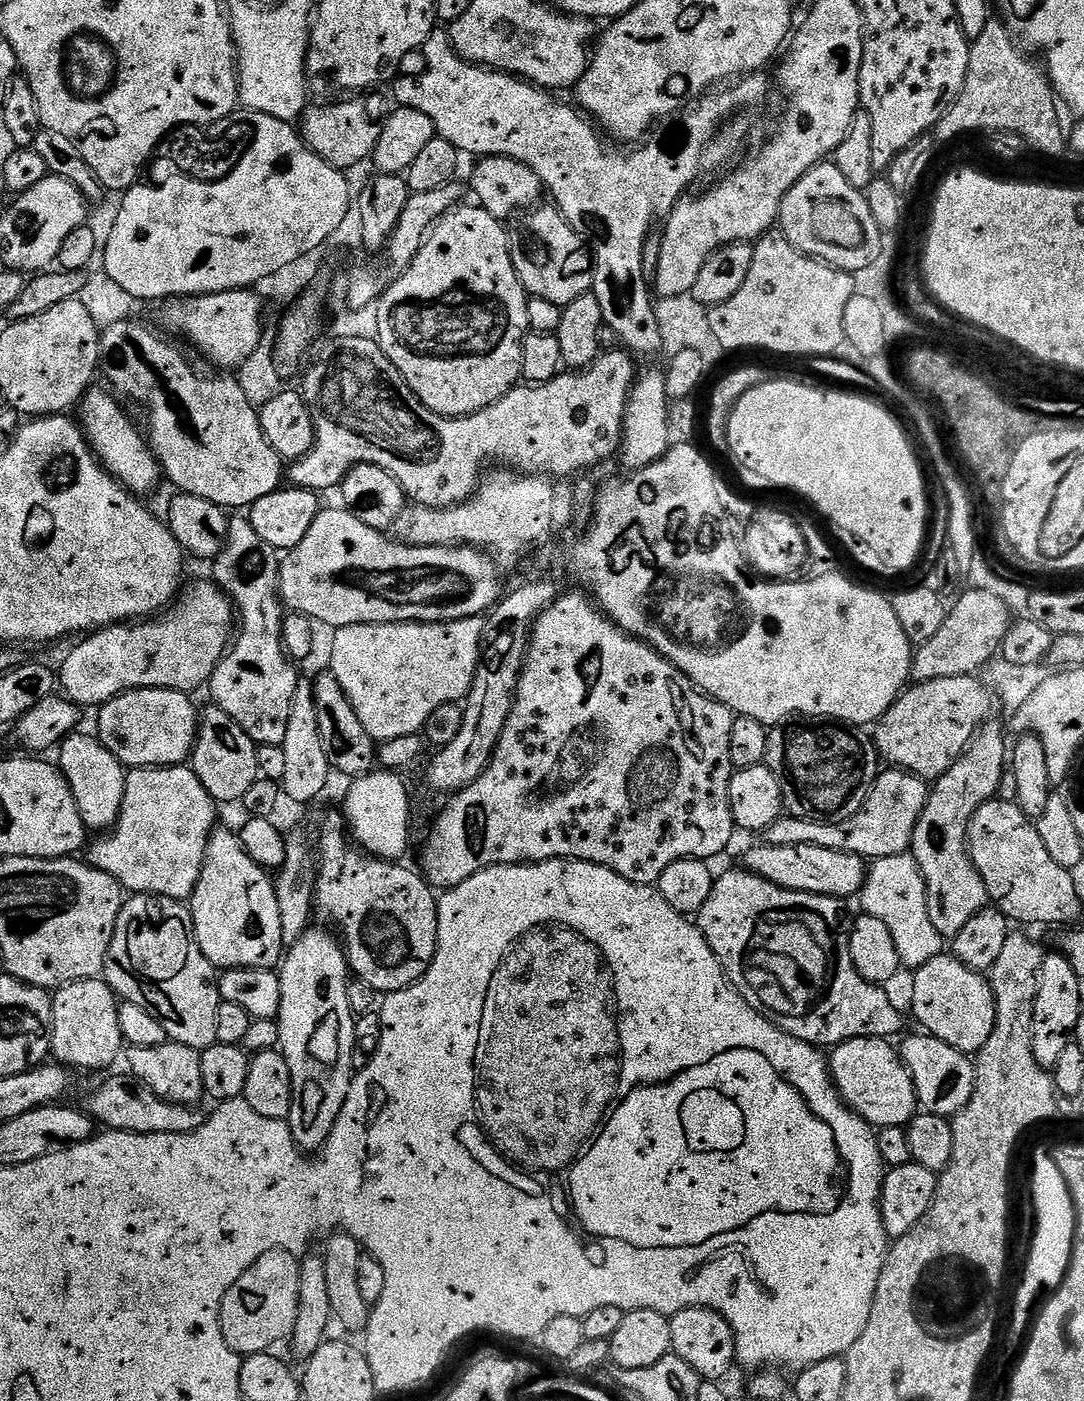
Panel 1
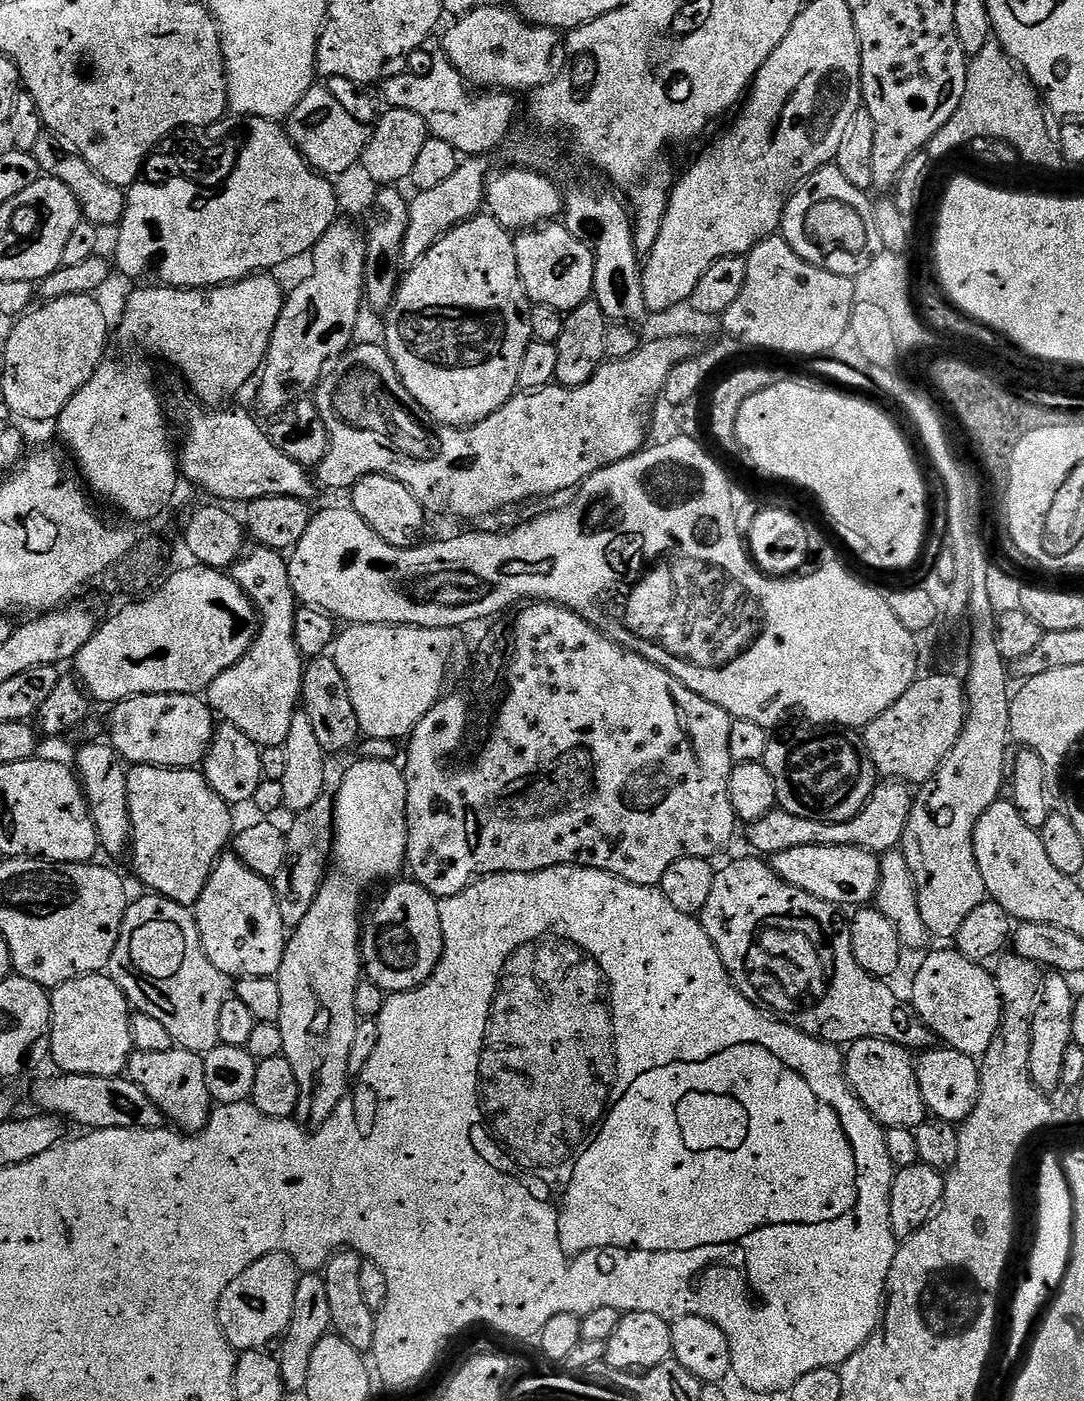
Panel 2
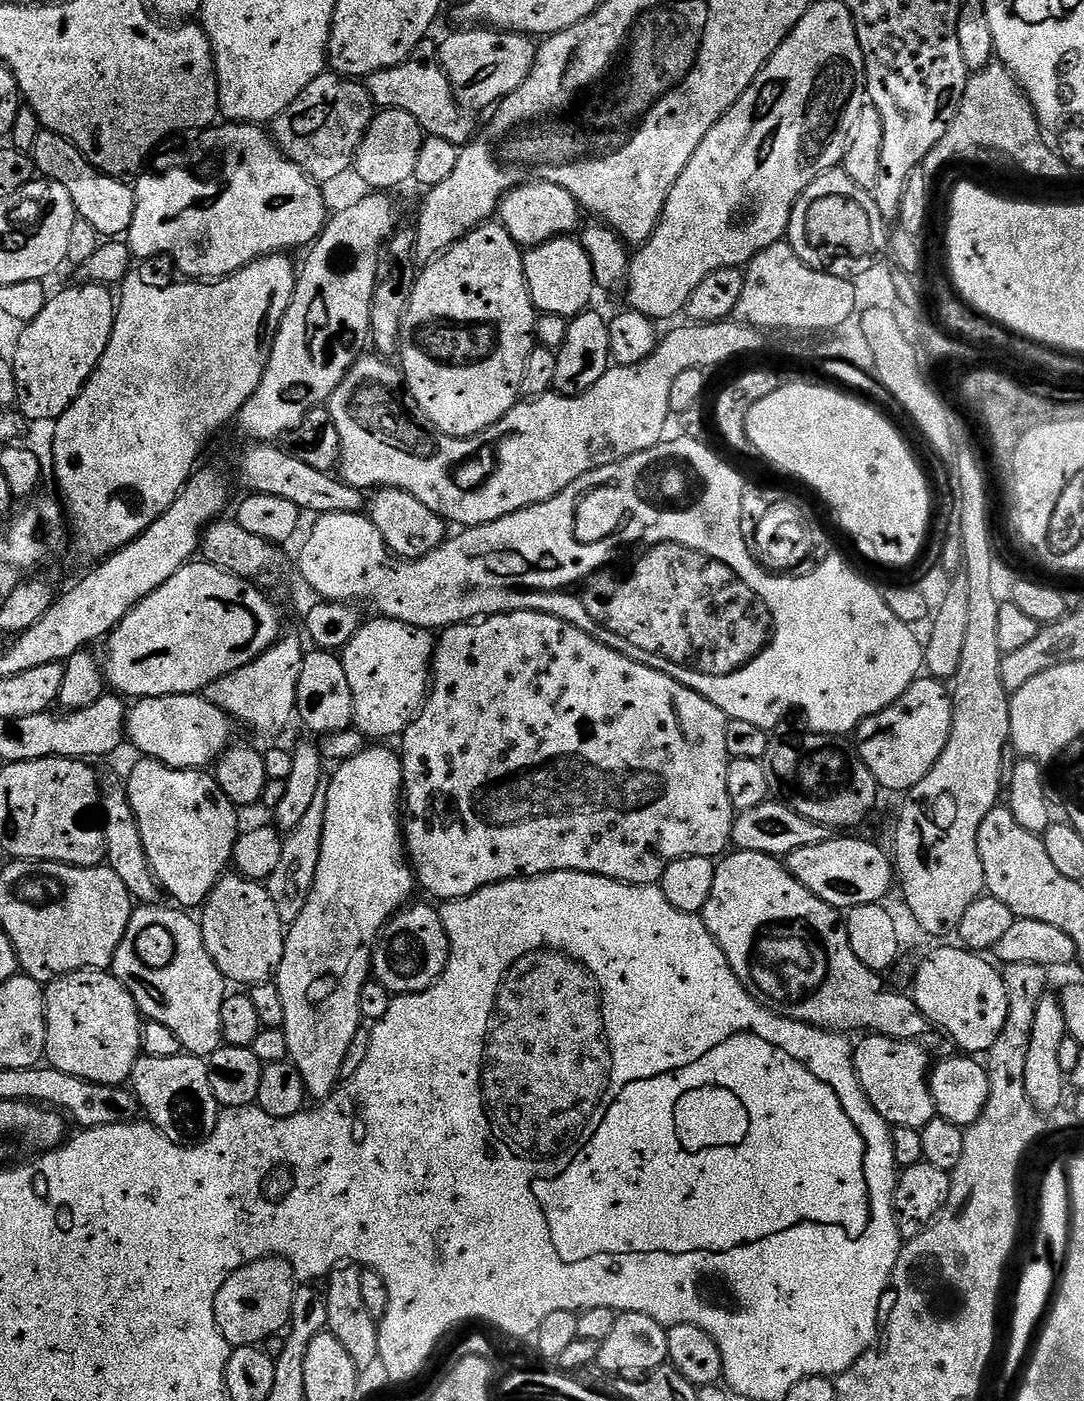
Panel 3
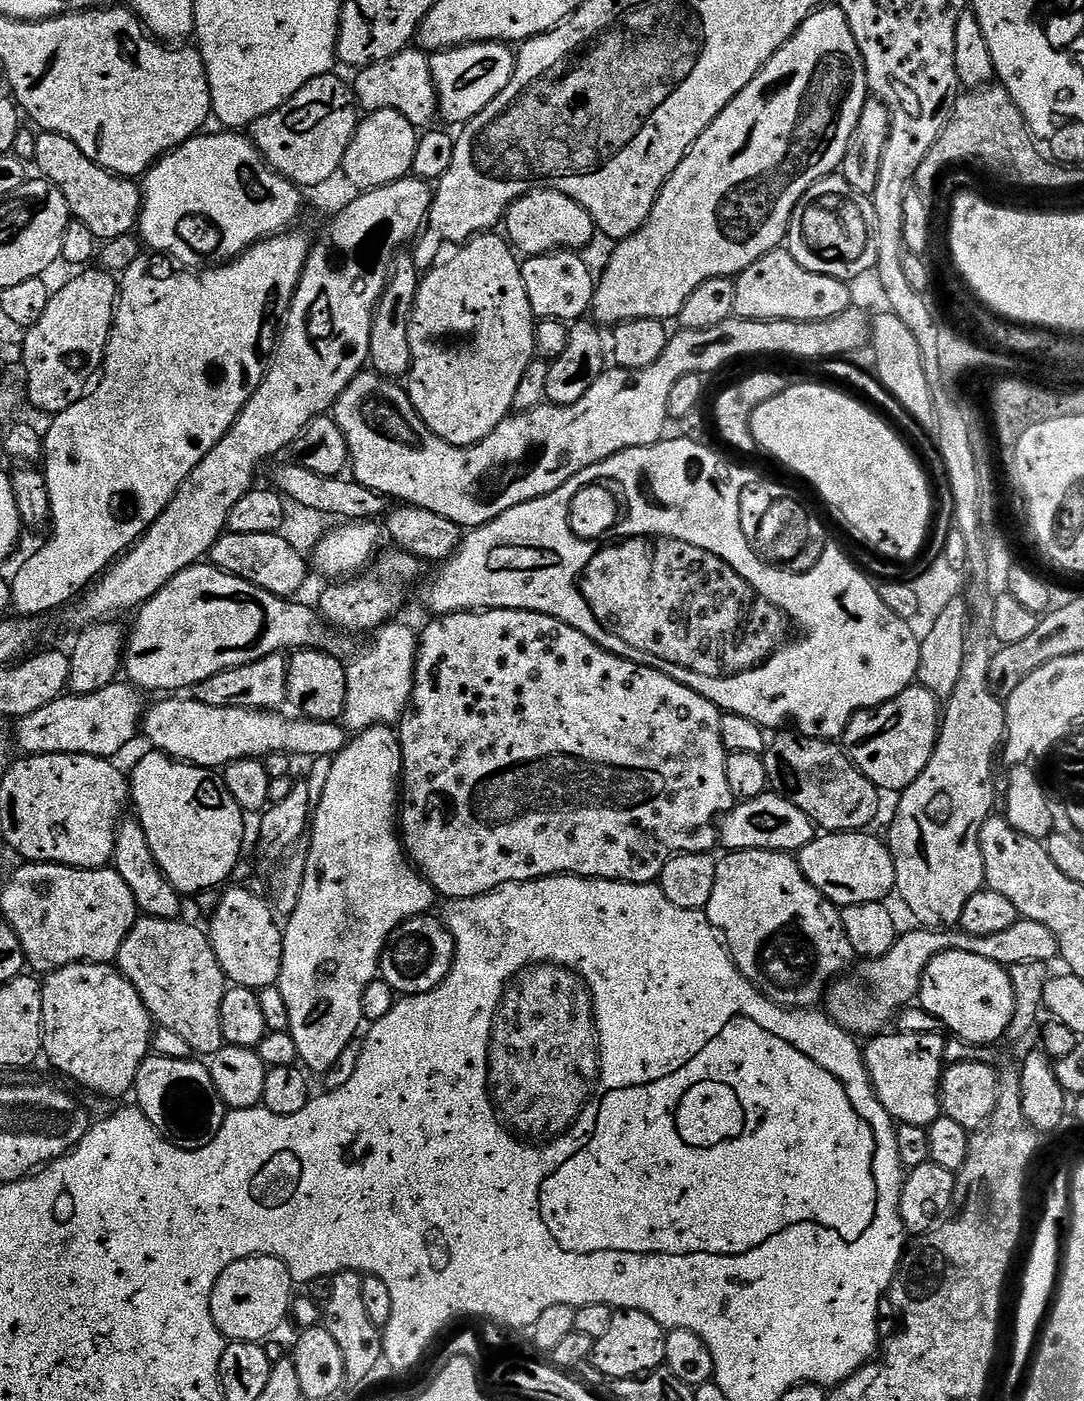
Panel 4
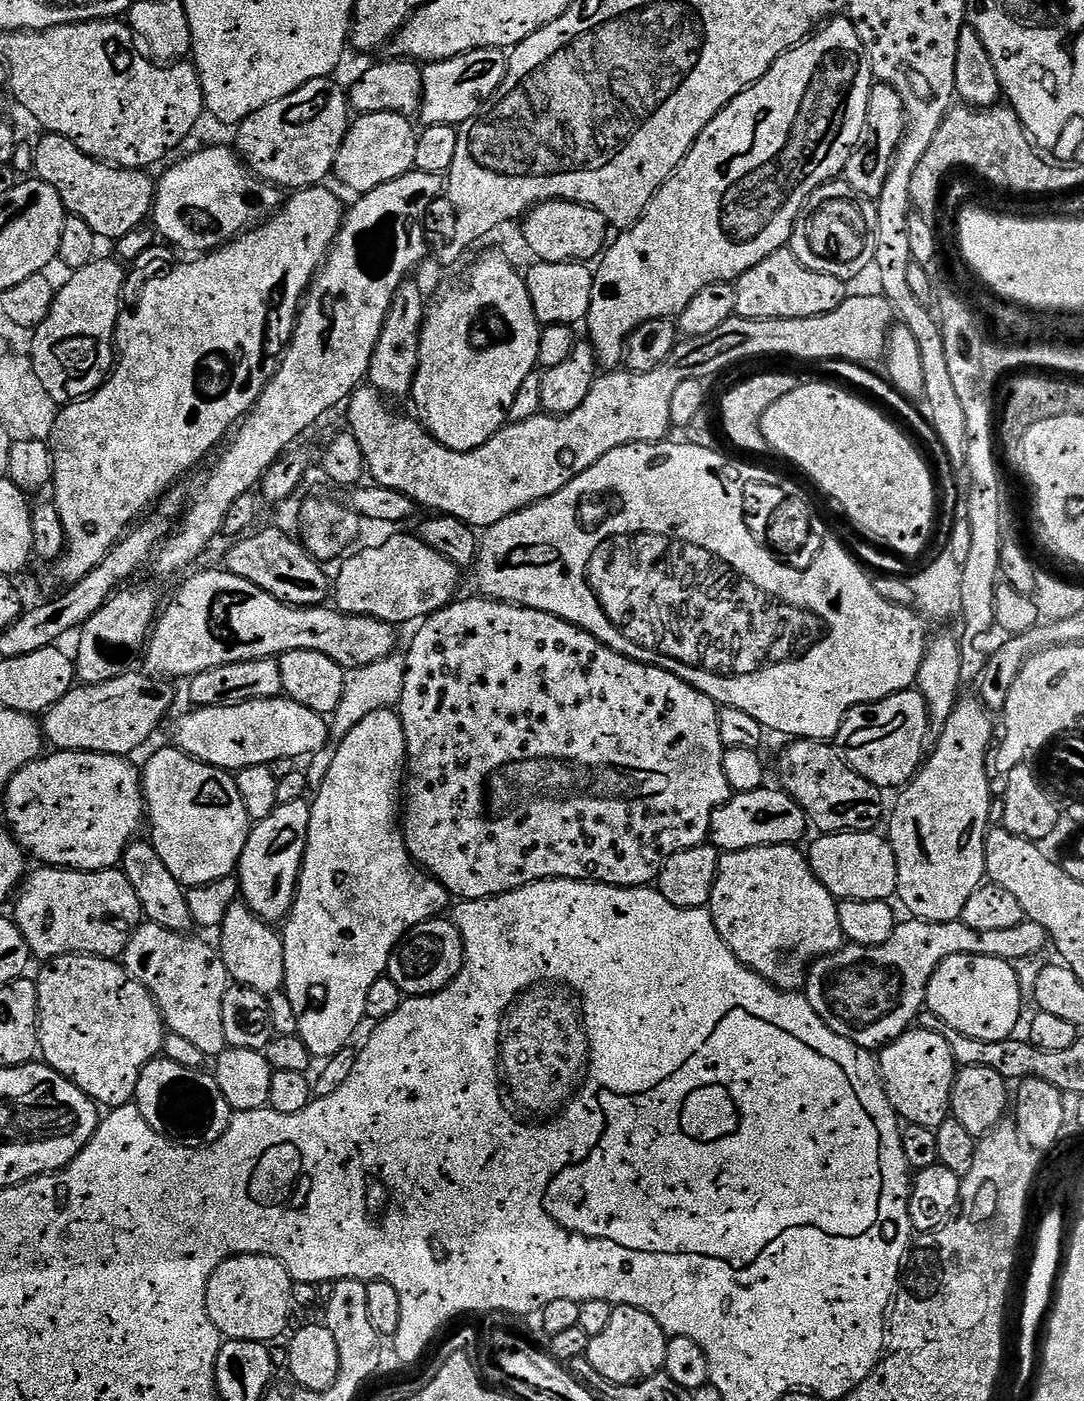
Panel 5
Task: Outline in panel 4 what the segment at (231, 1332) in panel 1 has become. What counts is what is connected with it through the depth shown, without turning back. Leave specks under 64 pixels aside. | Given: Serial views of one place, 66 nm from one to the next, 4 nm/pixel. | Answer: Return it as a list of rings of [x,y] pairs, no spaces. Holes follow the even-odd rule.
[[[248,1256],[222,1270],[214,1282],[208,1312],[214,1318],[225,1341],[260,1344],[272,1336],[287,1321],[294,1299],[294,1281],[288,1268],[273,1256]]]

